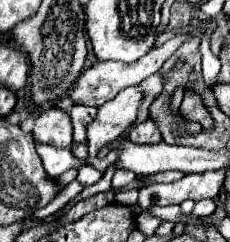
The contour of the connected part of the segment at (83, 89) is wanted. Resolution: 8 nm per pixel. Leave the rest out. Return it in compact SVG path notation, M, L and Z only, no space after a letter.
M178 33L176 37L168 39L168 41L166 41L164 45L160 45L160 47L154 47L148 55L144 55L140 61L130 63L130 65L120 63L120 61L102 61L102 63L94 63L92 67L84 69L84 71L80 73L80 77L76 79L76 83L72 85L72 89L70 89L70 99L72 99L72 103L74 103L74 105L100 107L100 105L104 105L106 101L114 99L122 89L132 87L132 85L140 85L146 77L150 77L152 73L156 73L158 69L162 69L162 65L164 65L164 63L168 61L168 57L184 43L186 37L188 37L188 35Z

